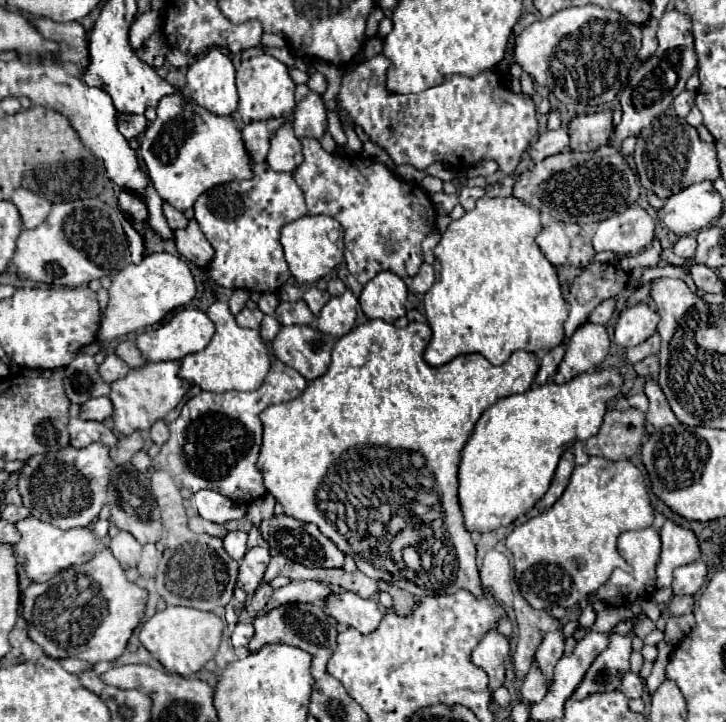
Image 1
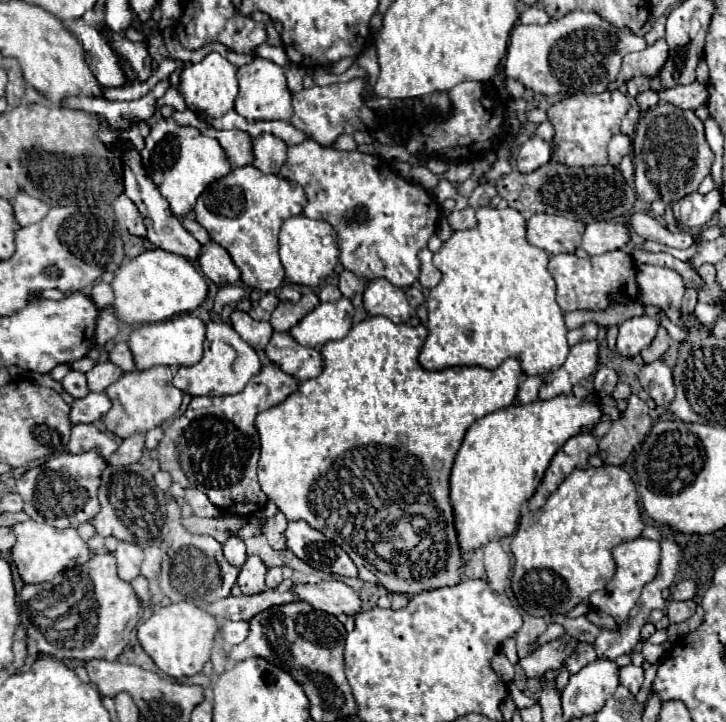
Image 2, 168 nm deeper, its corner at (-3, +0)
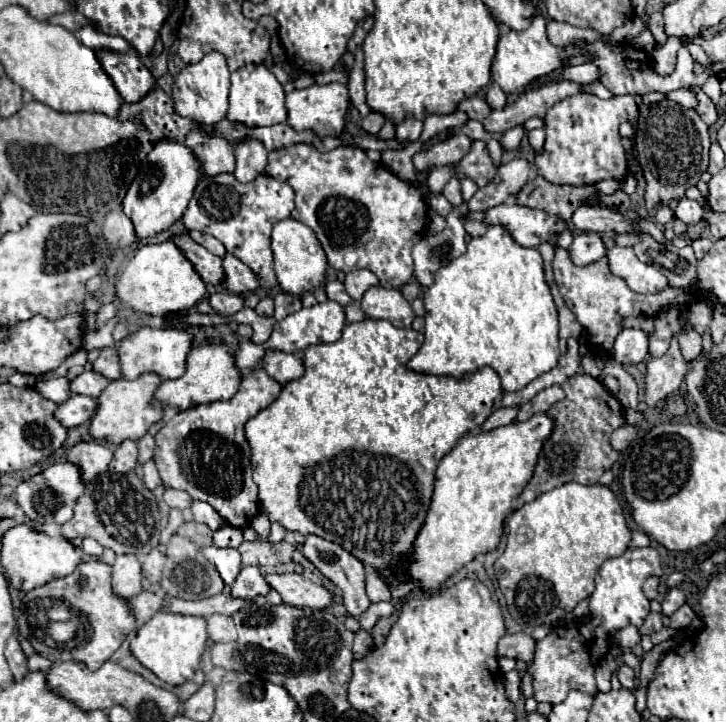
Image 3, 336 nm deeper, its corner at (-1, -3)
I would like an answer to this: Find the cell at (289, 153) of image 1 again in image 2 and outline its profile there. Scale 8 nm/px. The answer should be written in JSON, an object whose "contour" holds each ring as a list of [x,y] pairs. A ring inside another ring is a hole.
{"contour":[[[265,133],[253,141],[253,167],[263,173],[279,173],[279,167],[287,159],[287,143],[271,133]]]}

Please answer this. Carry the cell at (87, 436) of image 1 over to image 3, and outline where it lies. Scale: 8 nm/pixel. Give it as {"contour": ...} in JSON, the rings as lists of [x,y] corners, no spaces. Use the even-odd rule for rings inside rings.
{"contour":[[[95,440],[79,442],[67,450],[67,460],[81,466],[83,482],[89,482],[97,474],[101,474],[101,470],[107,470],[111,458],[113,458],[113,450]]]}

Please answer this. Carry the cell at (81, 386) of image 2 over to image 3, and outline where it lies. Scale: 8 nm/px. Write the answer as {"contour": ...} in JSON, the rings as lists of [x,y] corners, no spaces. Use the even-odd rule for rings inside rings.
{"contour":[[[51,378],[51,380],[47,380],[47,382],[39,382],[39,384],[37,384],[37,390],[39,390],[45,398],[49,398],[49,400],[53,400],[53,402],[57,402],[57,404],[63,404],[63,402],[71,396],[69,378]]]}

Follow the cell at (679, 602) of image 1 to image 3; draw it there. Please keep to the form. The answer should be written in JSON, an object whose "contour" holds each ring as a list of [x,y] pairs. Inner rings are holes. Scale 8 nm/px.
{"contour":[[[683,604],[677,612],[673,612],[671,616],[669,616],[669,620],[671,620],[671,628],[677,628],[677,630],[683,630],[683,628],[687,628],[689,624],[691,624],[691,620],[693,620],[693,616],[695,616],[695,612],[691,610],[691,606],[689,604]]]}

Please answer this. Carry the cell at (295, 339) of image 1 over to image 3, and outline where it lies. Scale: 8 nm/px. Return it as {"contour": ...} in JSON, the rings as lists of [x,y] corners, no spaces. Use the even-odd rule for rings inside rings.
{"contour":[[[271,348],[265,350],[263,368],[279,384],[287,384],[287,382],[297,380],[305,374],[305,364],[303,364],[301,354],[289,354],[289,352],[271,350]]]}

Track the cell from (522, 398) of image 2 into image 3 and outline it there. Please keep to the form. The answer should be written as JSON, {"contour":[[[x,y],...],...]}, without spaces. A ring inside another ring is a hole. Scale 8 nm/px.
{"contour":[[[503,406],[503,408],[497,408],[497,410],[485,420],[485,424],[483,424],[481,428],[483,428],[483,430],[491,430],[491,428],[497,428],[497,426],[511,424],[511,422],[515,420],[517,412],[519,412],[519,406],[511,406],[511,408]]]}

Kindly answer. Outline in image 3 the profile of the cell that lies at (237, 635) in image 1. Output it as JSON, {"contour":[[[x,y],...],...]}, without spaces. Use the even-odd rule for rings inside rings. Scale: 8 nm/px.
{"contour":[[[213,614],[213,616],[207,616],[207,624],[209,624],[209,638],[213,642],[229,644],[229,642],[237,640],[237,630],[233,624],[233,618]]]}

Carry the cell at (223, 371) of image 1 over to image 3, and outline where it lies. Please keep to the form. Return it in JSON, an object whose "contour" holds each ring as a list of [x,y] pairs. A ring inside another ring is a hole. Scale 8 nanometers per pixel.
{"contour":[[[213,338],[213,340],[207,340],[205,344],[201,344],[189,352],[185,376],[175,378],[175,380],[163,380],[155,392],[155,398],[163,406],[177,406],[177,408],[185,410],[185,408],[195,406],[195,404],[231,400],[237,394],[241,380],[243,380],[243,368],[237,366],[237,360],[231,354],[229,346],[223,340]]]}

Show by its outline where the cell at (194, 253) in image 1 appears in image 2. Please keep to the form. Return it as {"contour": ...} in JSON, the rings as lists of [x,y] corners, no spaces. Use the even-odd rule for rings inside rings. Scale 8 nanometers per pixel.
{"contour":[[[217,243],[203,245],[199,265],[203,273],[217,285],[237,285],[241,281],[239,267],[235,267],[231,255]]]}

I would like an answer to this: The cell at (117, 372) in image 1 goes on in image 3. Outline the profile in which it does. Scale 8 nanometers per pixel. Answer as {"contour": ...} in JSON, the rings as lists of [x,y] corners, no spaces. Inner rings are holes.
{"contour":[[[91,370],[91,372],[83,372],[81,376],[77,376],[73,382],[71,382],[71,392],[73,394],[85,394],[85,396],[91,396],[91,398],[97,398],[105,388],[107,388],[109,380]]]}

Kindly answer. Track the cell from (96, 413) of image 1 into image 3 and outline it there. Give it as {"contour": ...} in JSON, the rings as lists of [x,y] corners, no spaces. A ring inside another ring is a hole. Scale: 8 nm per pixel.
{"contour":[[[73,394],[65,404],[59,404],[55,418],[65,428],[73,428],[73,426],[81,426],[81,424],[89,422],[93,418],[95,410],[97,410],[97,402],[93,398]]]}

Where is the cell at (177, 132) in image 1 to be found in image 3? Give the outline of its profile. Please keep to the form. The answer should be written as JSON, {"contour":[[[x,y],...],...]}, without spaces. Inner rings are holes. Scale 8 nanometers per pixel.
{"contour":[[[169,138],[157,140],[153,150],[141,162],[139,174],[131,182],[127,196],[121,204],[121,210],[125,210],[125,214],[131,218],[135,226],[135,234],[139,238],[147,238],[157,232],[169,230],[187,210],[189,200],[193,198],[193,190],[201,178],[203,178],[201,160],[189,146],[173,142]]]}

